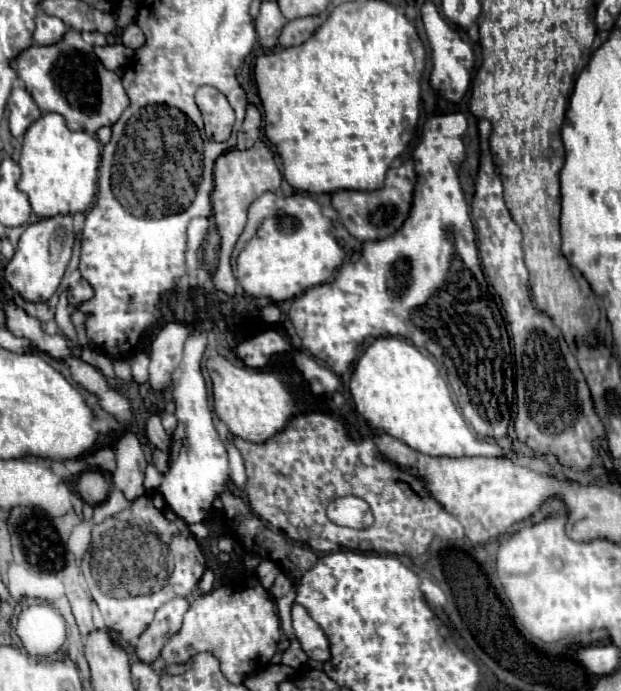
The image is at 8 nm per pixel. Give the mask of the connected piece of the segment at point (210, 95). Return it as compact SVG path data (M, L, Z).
M202 86L196 92L196 104L200 108L202 120L206 124L206 134L214 142L224 142L230 136L234 124L234 112L226 96L212 86Z

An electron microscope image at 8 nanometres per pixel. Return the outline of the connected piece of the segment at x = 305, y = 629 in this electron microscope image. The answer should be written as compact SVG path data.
M296 604L292 608L292 628L294 628L294 634L300 640L300 646L306 652L308 658L312 658L316 662L326 662L330 658L330 648L328 648L326 634L308 616L304 606L300 606L300 604Z

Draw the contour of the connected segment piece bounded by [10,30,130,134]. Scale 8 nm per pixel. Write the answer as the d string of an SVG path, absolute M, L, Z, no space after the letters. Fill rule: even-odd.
M68 30L60 42L48 46L28 46L10 62L10 66L24 82L24 88L28 90L40 112L62 114L72 130L96 134L98 128L112 126L130 102L122 88L120 76L106 70L98 62L94 46L86 42L86 38L76 30Z

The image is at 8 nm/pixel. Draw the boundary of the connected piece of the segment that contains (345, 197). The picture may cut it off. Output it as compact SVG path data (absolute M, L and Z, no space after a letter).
M406 160L398 168L390 168L384 180L384 186L374 192L360 192L360 190L338 190L332 194L332 208L338 212L338 222L358 240L380 240L394 234L410 212L412 190L414 190L414 162Z

